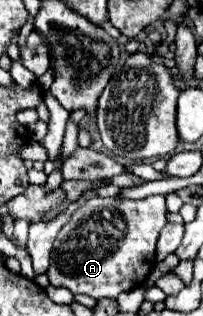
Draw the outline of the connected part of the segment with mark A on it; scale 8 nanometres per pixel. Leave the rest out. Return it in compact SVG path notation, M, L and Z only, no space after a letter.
M165 196L143 200L89 198L73 212L53 242L47 270L51 286L63 286L73 294L87 294L97 300L115 298L139 284L143 286L155 268L155 244L165 222Z

